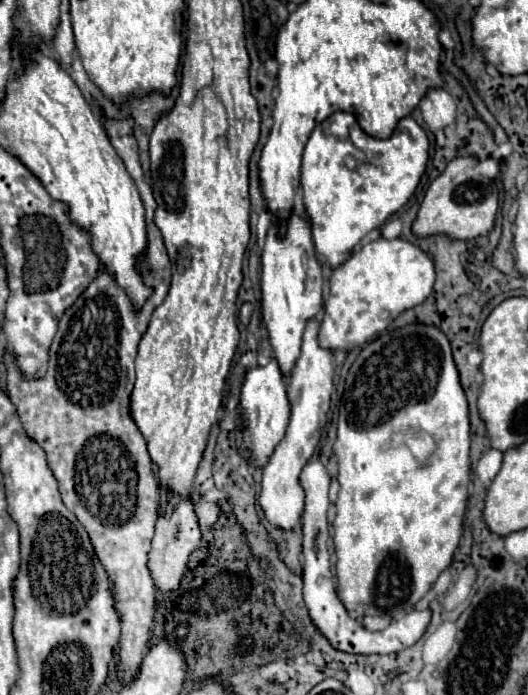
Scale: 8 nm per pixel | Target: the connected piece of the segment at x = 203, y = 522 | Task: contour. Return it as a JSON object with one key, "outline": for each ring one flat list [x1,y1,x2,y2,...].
{"outline":[[203,498,195,504,195,512,199,516,199,528,201,528,201,534,207,542,211,542,211,526,217,522,217,516,219,516,219,508,217,504,211,504,211,502,205,502]]}

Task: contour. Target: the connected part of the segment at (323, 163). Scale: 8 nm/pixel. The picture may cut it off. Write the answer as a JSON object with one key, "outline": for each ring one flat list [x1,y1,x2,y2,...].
{"outline":[[335,112,311,132,301,166,303,204,315,248,333,268,345,262,347,252,363,236,379,228,411,198,425,172,427,150,427,134,411,116,401,118,387,140,367,136,349,112]]}

